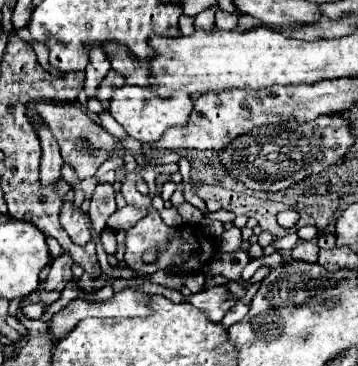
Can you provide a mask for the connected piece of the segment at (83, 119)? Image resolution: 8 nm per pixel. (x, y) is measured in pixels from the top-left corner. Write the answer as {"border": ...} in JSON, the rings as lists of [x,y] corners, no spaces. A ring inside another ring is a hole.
{"border":[[[34,102],[30,106],[30,110],[32,110],[32,116],[38,116],[44,122],[44,126],[52,132],[52,136],[56,138],[56,142],[60,146],[60,154],[62,154],[64,162],[76,170],[78,178],[94,176],[98,166],[102,162],[106,162],[116,150],[116,140],[100,124],[96,124],[82,108],[78,108],[74,104]]]}

